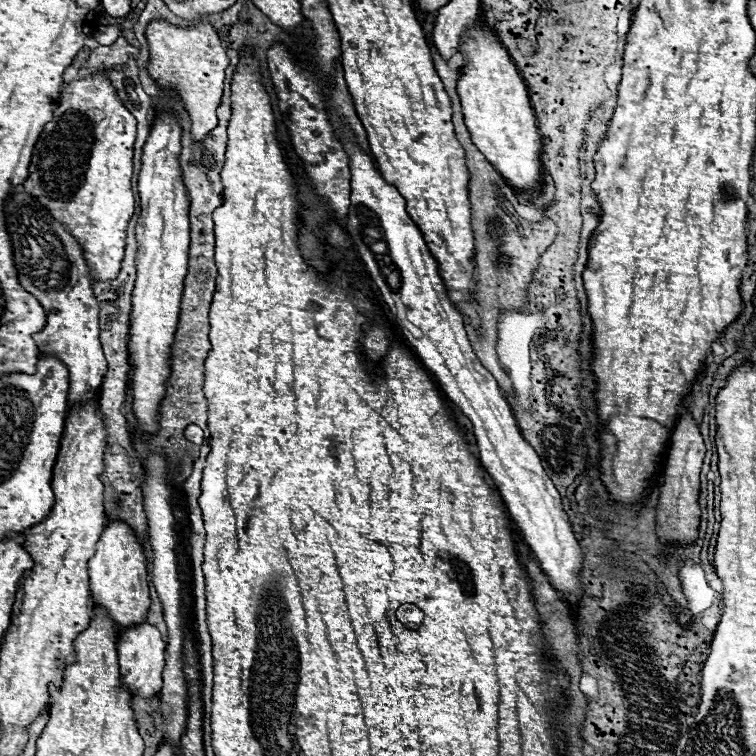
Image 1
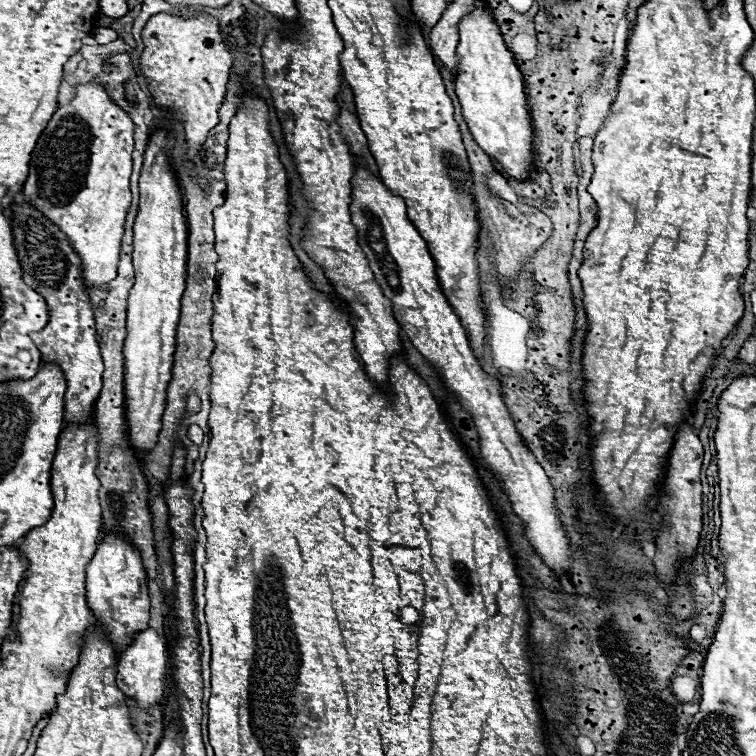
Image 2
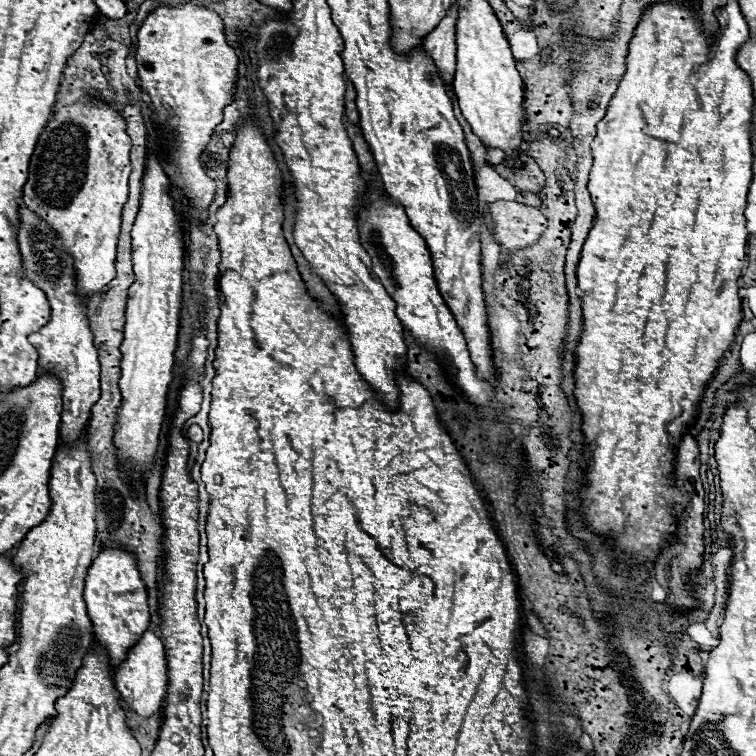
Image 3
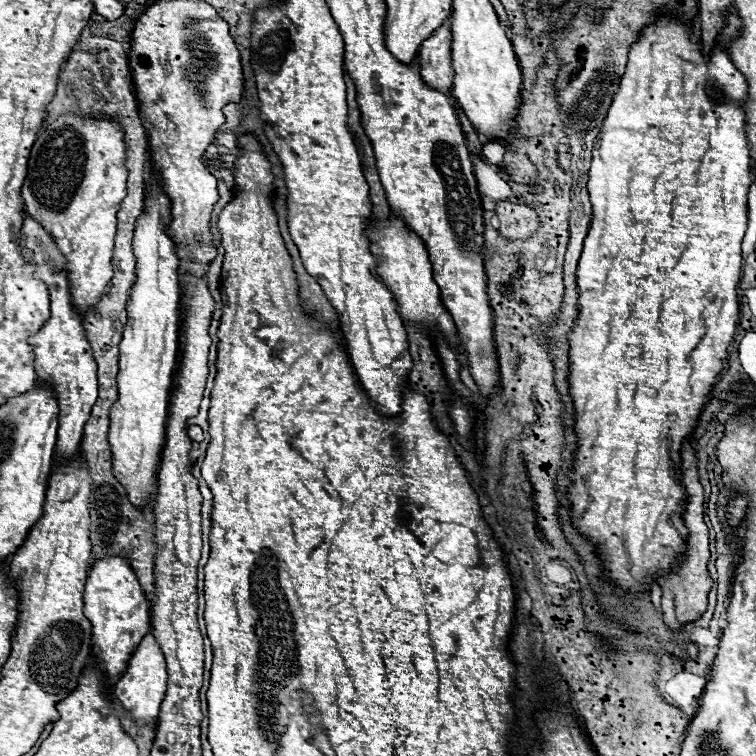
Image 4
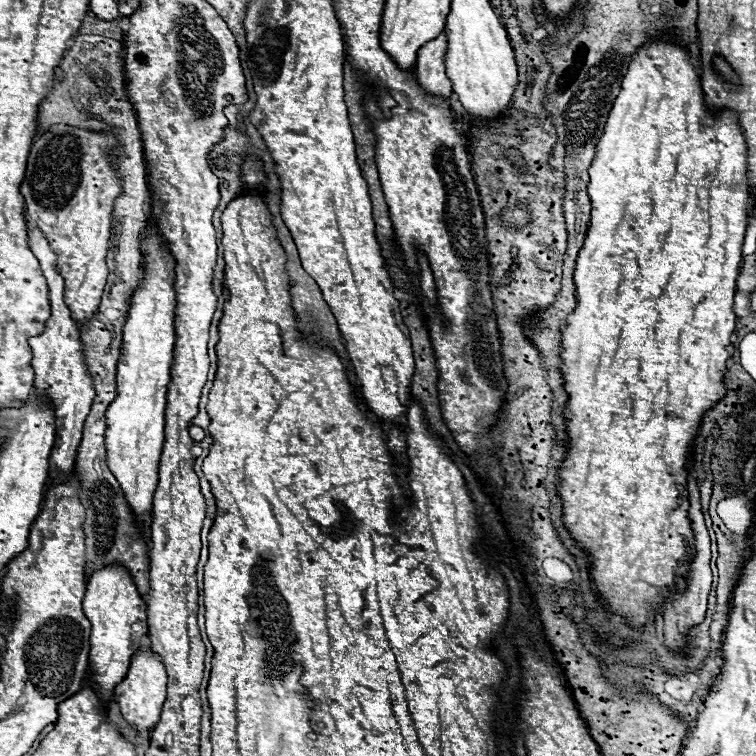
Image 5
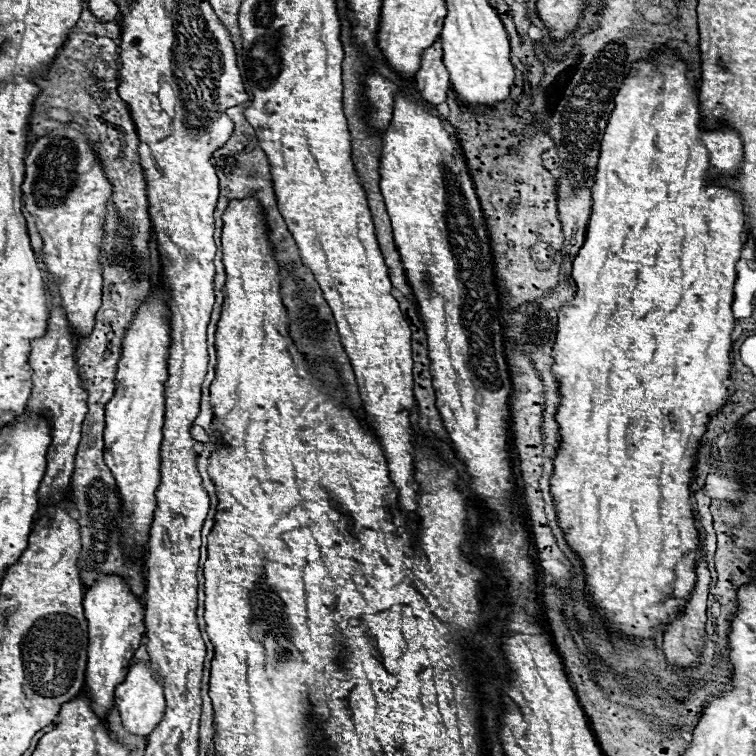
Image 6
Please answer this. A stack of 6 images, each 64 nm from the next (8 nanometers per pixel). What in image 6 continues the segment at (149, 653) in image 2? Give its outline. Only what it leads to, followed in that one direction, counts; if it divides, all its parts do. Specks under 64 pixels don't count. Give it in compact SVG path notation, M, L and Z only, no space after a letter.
M134 664L128 670L128 676L122 684L116 686L116 708L122 716L122 726L136 736L148 736L164 718L164 692L160 682L154 678L154 670L148 664Z

